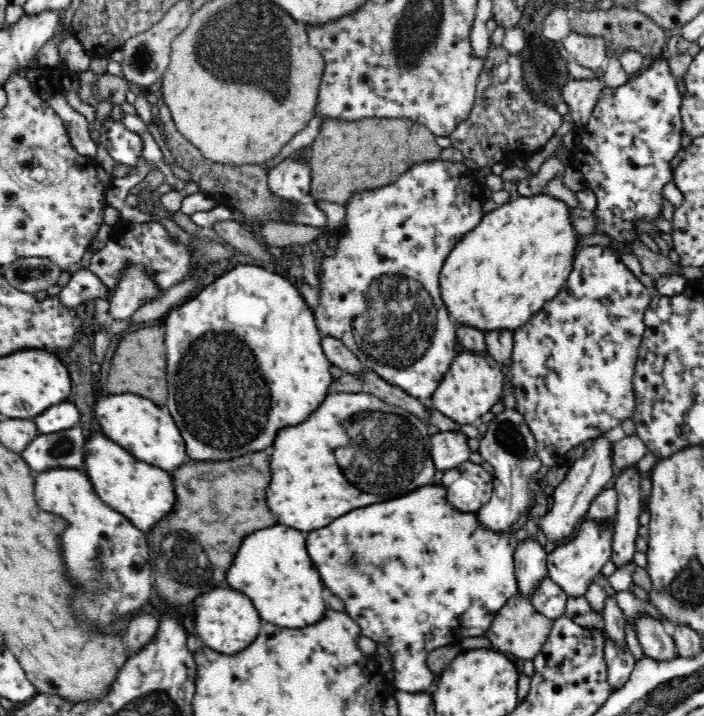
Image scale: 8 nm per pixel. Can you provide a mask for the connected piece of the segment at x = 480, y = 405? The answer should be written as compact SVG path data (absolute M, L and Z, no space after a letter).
M464 349L454 356L448 372L434 390L429 403L458 424L472 424L502 400L505 375L500 368L501 365L488 352L472 352Z

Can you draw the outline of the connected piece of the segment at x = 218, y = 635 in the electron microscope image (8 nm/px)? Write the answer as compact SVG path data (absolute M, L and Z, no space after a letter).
M216 588L214 592L208 592L204 596L202 604L198 604L198 610L194 607L194 625L198 636L206 647L220 654L232 656L242 652L242 649L248 648L256 640L262 626L262 620L254 604L240 592L234 592L232 588Z

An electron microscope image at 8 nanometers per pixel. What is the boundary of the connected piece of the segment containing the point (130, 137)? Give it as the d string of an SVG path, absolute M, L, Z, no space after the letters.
M106 118L99 130L101 143L116 163L136 167L142 156L144 144L139 133L126 129L123 121Z

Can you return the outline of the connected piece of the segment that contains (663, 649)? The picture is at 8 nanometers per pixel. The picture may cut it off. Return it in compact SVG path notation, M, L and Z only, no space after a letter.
M638 614L634 630L643 654L656 661L670 661L677 657L677 648L670 629L660 619L647 614Z

